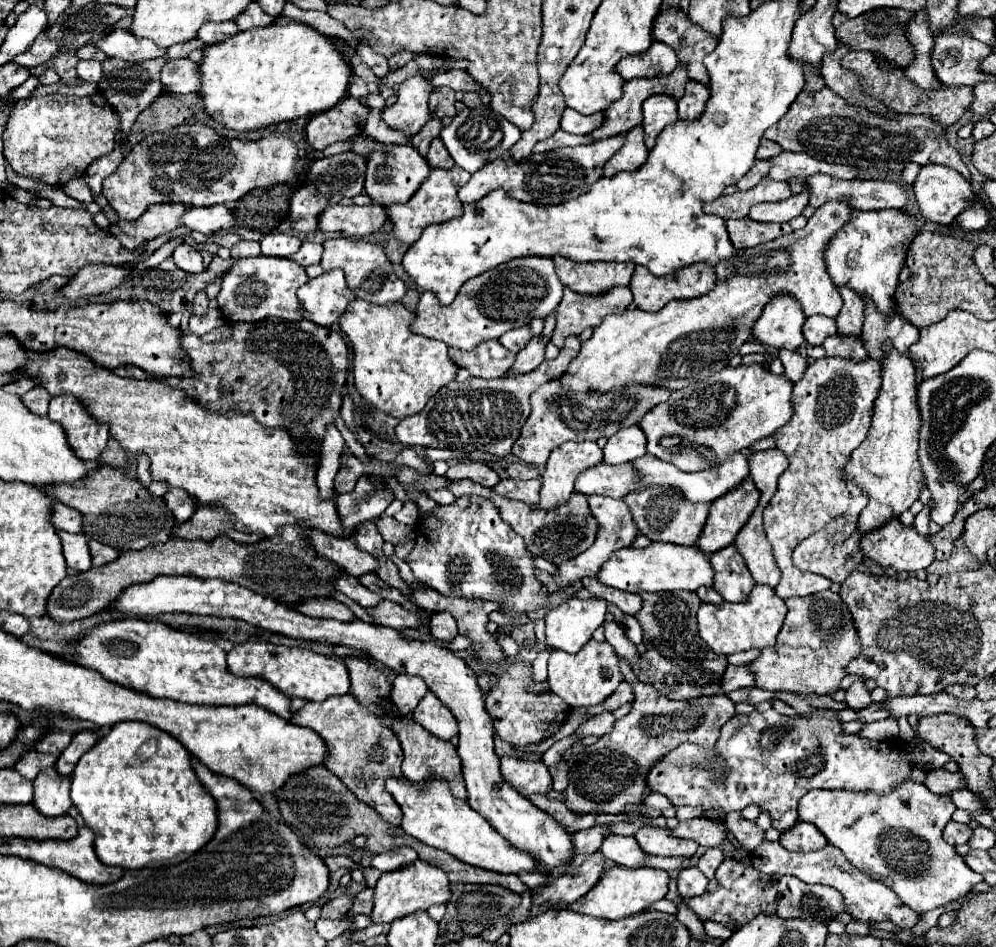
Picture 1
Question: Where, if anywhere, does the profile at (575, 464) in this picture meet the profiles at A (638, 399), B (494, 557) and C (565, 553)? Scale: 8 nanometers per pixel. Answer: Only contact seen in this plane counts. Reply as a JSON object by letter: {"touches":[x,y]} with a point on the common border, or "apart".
{"A":{"touches":[565,442]},"B":"apart","C":{"touches":[564,503]}}

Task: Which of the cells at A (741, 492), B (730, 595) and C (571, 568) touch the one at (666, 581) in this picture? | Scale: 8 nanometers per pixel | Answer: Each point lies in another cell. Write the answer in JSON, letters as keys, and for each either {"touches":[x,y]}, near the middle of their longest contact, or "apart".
{"A":{"touches":[702,550]},"B":{"touches":[713,569]},"C":{"touches":[610,557]}}

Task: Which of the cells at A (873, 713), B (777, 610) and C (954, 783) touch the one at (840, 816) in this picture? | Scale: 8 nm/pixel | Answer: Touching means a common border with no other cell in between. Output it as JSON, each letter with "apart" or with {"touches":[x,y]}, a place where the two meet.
{"A":"apart","B":"apart","C":{"touches":[935,792]}}

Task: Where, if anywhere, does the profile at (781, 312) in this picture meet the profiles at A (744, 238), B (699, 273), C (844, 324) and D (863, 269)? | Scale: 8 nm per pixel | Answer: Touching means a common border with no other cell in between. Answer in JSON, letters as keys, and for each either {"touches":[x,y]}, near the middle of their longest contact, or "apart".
{"A":"apart","B":"apart","C":"apart","D":"apart"}

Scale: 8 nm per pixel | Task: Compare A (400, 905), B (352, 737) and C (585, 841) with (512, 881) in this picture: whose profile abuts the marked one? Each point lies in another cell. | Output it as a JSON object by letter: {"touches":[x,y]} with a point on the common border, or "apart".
{"A":{"touches":[436,866]},"B":{"touches":[359,798]},"C":"apart"}

